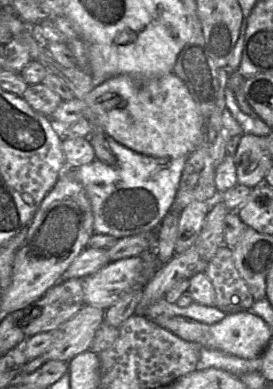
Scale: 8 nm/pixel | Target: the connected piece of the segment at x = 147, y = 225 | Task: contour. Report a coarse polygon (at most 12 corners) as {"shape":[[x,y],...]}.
{"shape":[[137,153],[73,169],[94,233],[157,231],[187,157]]}

